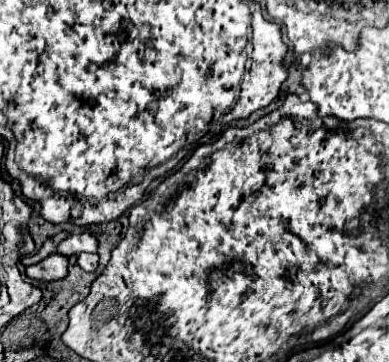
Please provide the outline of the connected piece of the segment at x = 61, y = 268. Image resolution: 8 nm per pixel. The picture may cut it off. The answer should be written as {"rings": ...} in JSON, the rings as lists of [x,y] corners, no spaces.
{"rings":[[[50,255],[46,257],[42,263],[36,263],[36,265],[30,265],[26,269],[26,275],[30,279],[36,279],[36,281],[58,281],[58,279],[64,279],[66,277],[66,267],[68,267],[68,259],[62,259],[62,255]]]}

